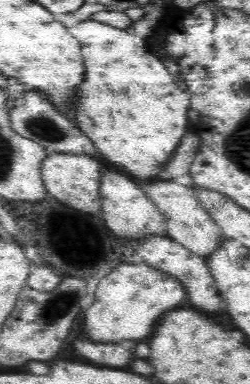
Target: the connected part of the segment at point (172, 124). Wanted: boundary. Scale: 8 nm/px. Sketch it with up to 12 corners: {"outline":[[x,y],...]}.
{"outline":[[91,19],[73,105],[102,162],[137,181],[192,129],[154,45]]}

